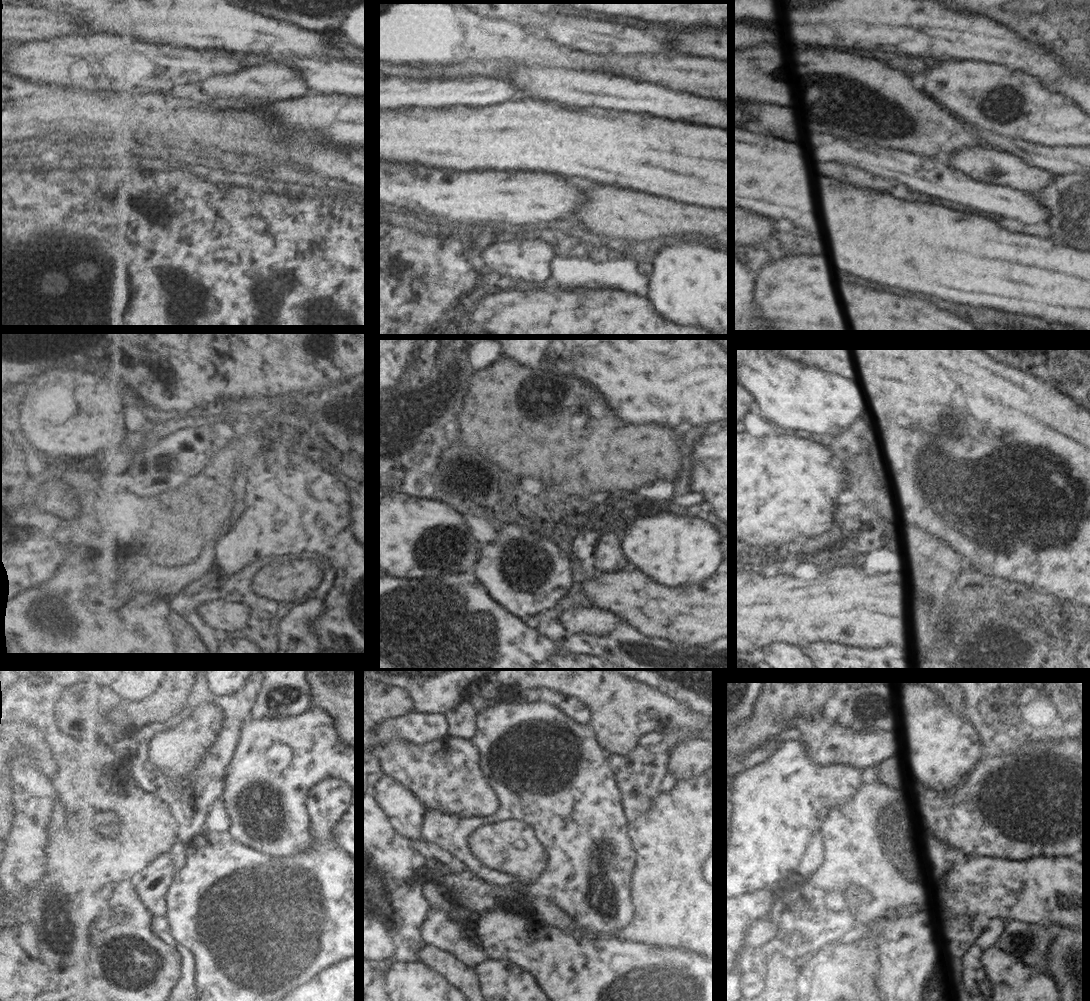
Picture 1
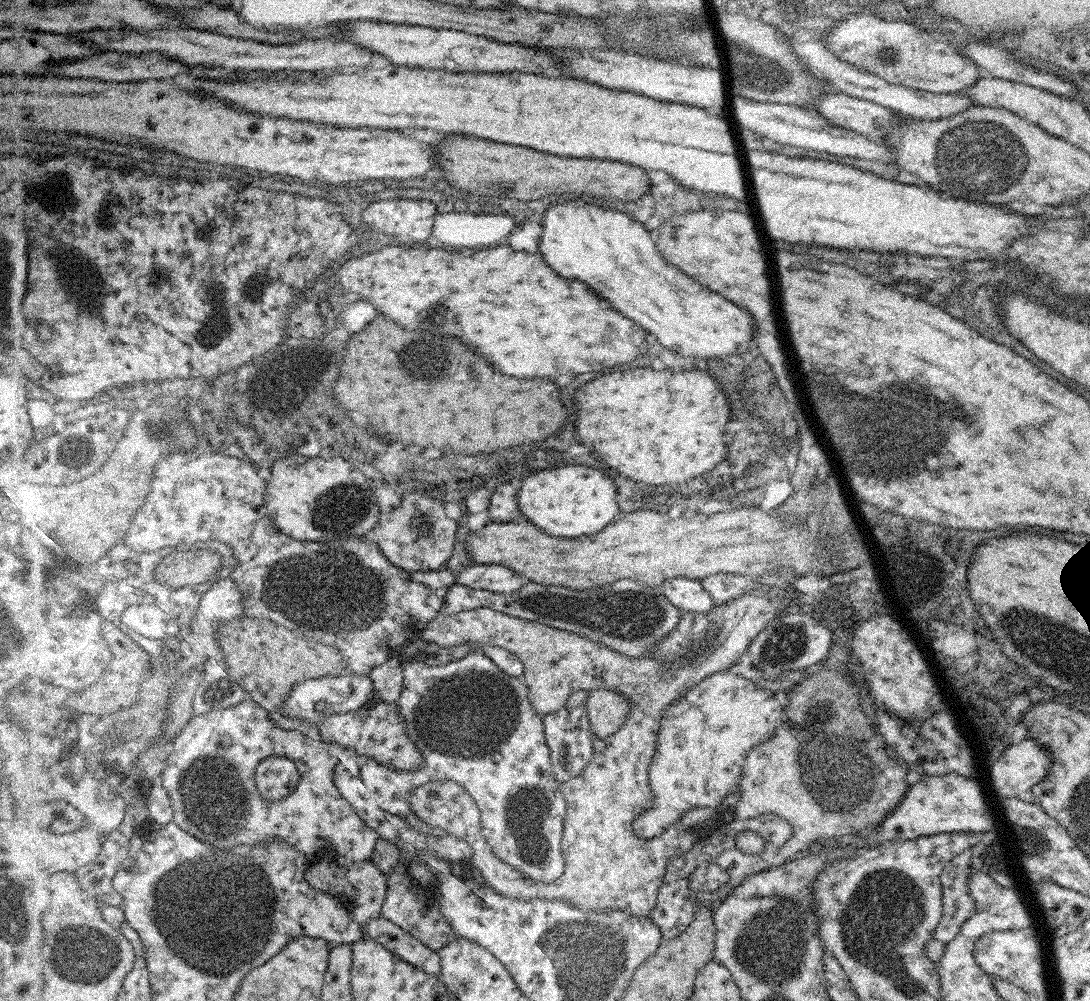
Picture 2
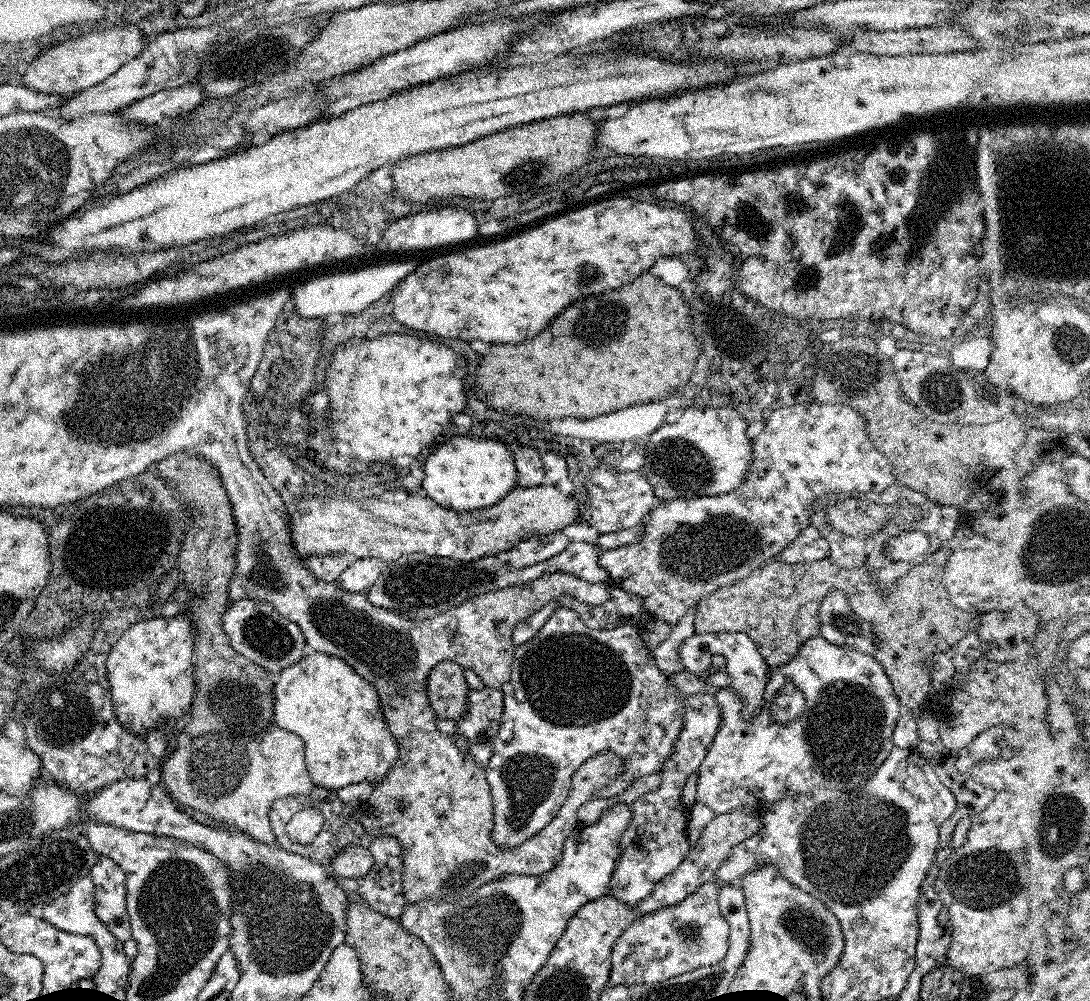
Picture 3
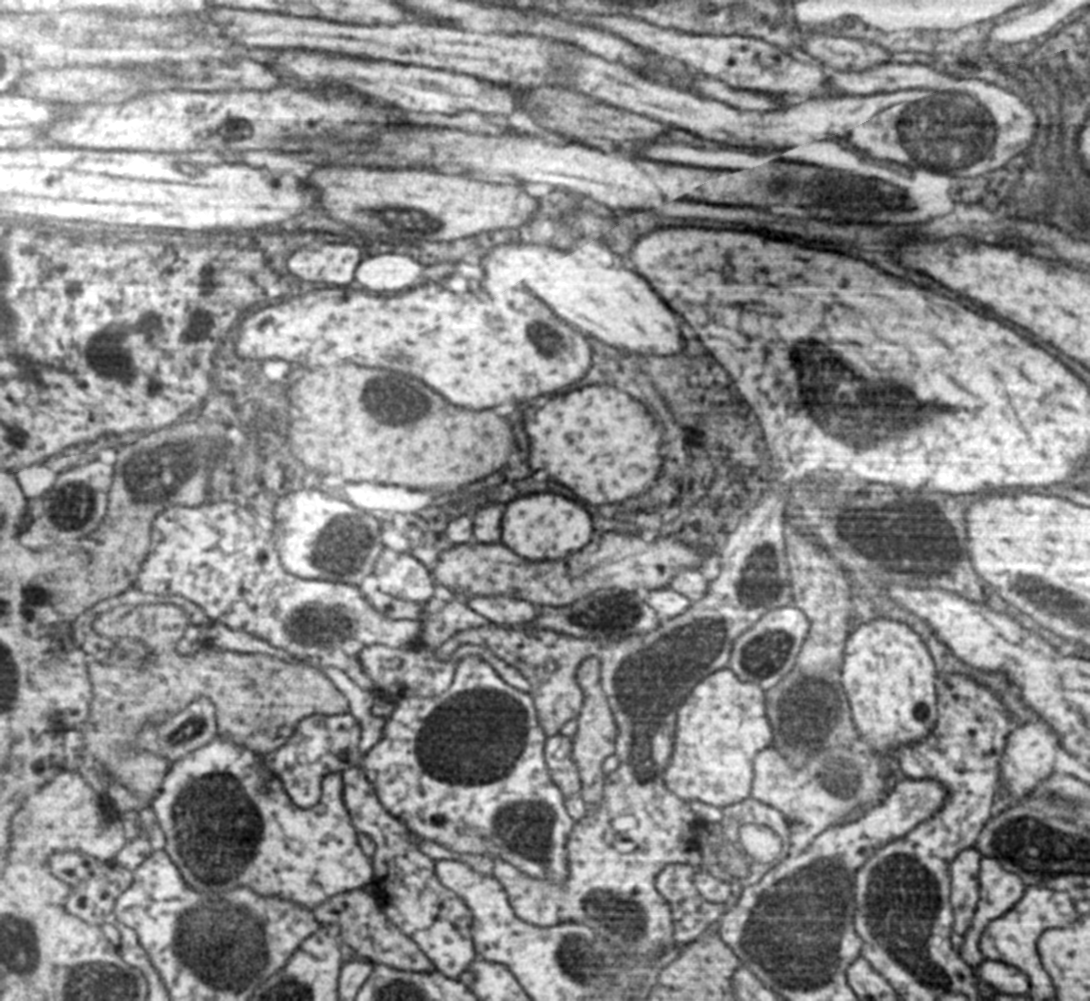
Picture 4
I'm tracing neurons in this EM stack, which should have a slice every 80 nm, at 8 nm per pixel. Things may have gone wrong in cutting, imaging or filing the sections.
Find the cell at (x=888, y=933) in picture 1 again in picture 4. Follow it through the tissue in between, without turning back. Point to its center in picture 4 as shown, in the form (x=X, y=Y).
(x=903, y=913)

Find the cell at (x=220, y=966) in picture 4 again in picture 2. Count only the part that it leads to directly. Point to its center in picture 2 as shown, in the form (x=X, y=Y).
(x=208, y=917)

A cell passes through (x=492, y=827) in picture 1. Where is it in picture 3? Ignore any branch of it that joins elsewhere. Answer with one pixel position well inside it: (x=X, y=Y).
(x=435, y=803)

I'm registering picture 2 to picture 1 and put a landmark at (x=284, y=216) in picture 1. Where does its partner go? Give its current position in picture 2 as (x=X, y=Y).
(x=181, y=196)

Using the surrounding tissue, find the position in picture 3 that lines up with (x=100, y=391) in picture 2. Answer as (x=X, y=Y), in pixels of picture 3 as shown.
(x=916, y=330)

